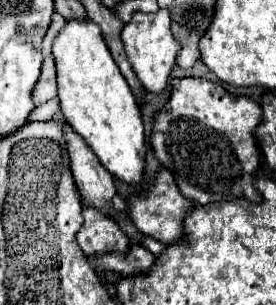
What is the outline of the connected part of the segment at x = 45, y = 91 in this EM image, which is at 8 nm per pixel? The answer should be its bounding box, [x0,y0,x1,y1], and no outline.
[33,54,57,106]

